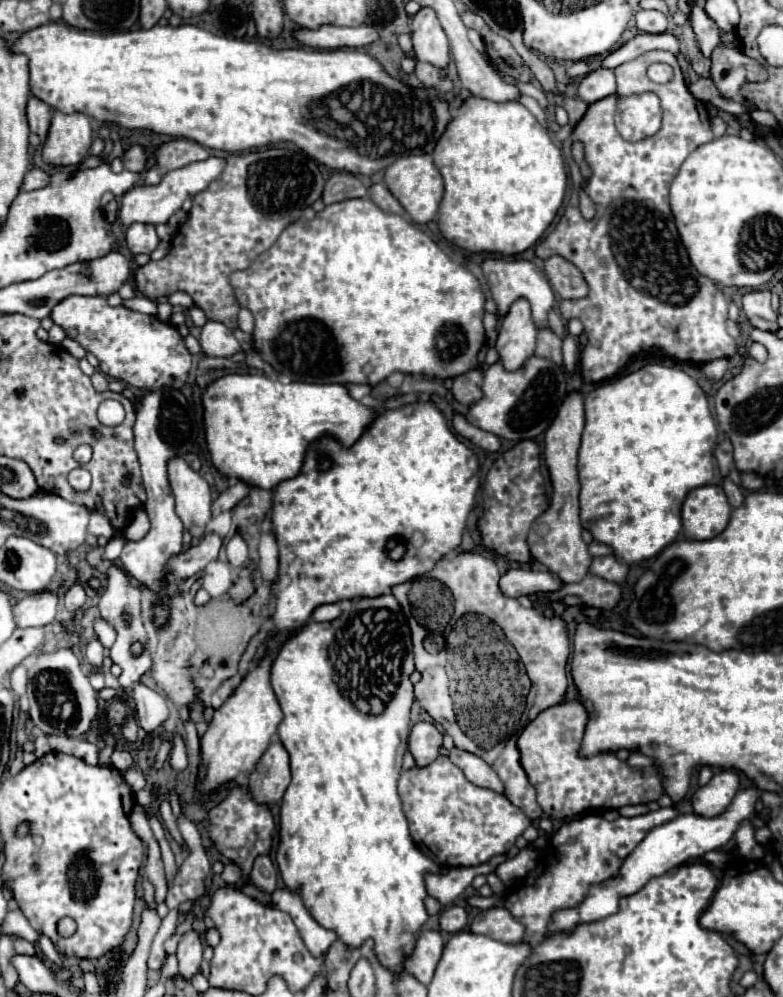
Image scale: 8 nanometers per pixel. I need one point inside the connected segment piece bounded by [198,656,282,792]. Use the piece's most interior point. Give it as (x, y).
(240, 730)

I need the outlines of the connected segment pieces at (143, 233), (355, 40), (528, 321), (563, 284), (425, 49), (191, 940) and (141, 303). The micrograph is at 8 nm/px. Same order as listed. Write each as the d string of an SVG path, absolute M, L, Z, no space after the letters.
M134 224L126 228L126 244L132 254L150 254L158 242L160 240L152 224Z
M368 24L356 28L344 26L322 26L318 30L300 30L296 38L312 48L336 50L336 48L362 48L378 40L378 30Z
M518 298L502 316L496 340L496 350L506 370L518 370L534 354L536 334L538 328L532 322L530 304L526 298Z
M552 256L544 262L544 274L560 298L584 298L588 294L582 272L562 256Z
M420 8L412 16L412 40L414 56L420 62L430 62L438 68L446 68L450 62L450 44L442 30L438 16L432 8Z
M190 930L188 934L184 934L184 938L178 944L178 952L176 952L176 958L178 958L178 974L184 980L190 980L200 970L202 950L204 950L202 938L194 930Z
M136 294L134 298L128 298L122 304L130 310L136 310L136 312L144 312L144 314L150 314L150 316L156 314L156 302L152 302L150 298L146 298L142 294Z

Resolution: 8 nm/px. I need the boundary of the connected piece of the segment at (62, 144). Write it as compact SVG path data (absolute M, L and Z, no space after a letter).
M54 112L52 126L42 150L42 158L56 166L80 164L92 144L92 126L86 114Z

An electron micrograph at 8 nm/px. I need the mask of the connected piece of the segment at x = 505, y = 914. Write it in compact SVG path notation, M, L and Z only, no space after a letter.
M490 908L472 920L470 932L498 938L498 942L520 942L524 936L524 926L516 922L506 908Z

